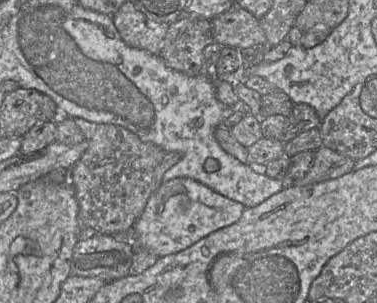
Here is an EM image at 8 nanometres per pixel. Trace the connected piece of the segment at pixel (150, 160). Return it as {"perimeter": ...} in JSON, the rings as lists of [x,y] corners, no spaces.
{"perimeter":[[[73,118],[88,144],[83,156],[71,167],[71,184],[79,204],[79,222],[99,234],[125,234],[141,216],[150,195],[158,188],[154,171],[166,152],[142,141],[136,134],[115,124],[93,123]]]}

